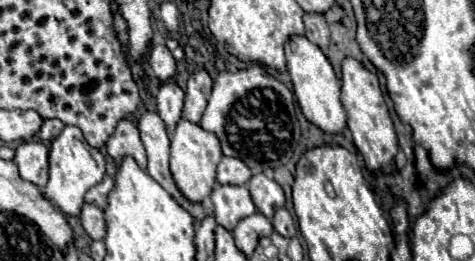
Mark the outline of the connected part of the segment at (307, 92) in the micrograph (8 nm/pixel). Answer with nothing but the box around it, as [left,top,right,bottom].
[284,35,346,133]

